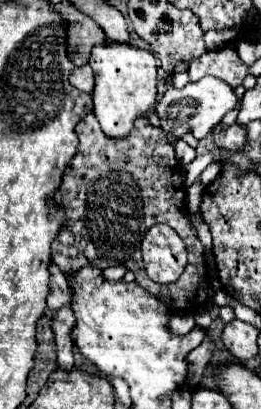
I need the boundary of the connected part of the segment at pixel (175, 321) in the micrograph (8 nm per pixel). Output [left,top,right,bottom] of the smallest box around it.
[169,313,195,335]

